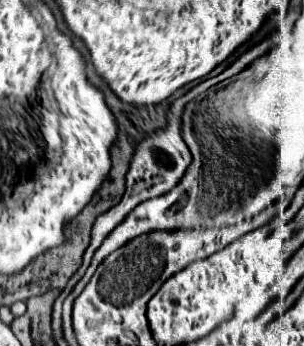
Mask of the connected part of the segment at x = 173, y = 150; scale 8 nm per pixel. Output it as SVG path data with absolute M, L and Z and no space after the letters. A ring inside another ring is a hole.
M196 87L186 93L184 97L176 99L170 107L170 115L168 115L168 127L164 131L156 131L152 133L150 137L146 137L140 147L136 149L134 157L132 157L132 163L130 163L130 171L128 171L128 177L126 177L126 193L122 197L122 201L106 211L104 215L100 215L92 227L92 241L90 241L90 247L84 252L83 263L91 263L94 251L102 245L102 239L108 237L108 233L112 229L116 229L116 225L120 225L120 221L124 221L124 217L142 201L148 201L148 199L154 199L154 197L160 197L164 193L168 193L170 189L176 187L176 183L180 181L180 177L186 173L192 157L190 157L190 151L182 139L182 111L186 107L188 101L196 99Z

